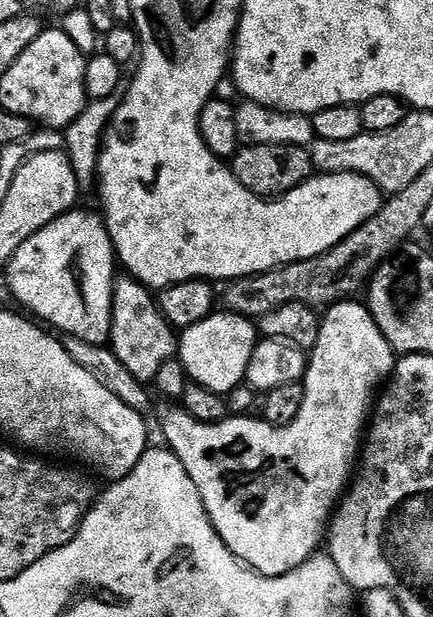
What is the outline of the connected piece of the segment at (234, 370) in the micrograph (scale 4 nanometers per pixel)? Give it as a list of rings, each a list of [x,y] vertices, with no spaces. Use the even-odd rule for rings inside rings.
[[[229,310],[219,314],[213,313],[205,321],[197,321],[197,325],[181,332],[177,358],[187,370],[190,382],[205,385],[205,389],[213,389],[213,393],[226,397],[246,380],[255,345],[261,335],[248,316],[234,315]]]

